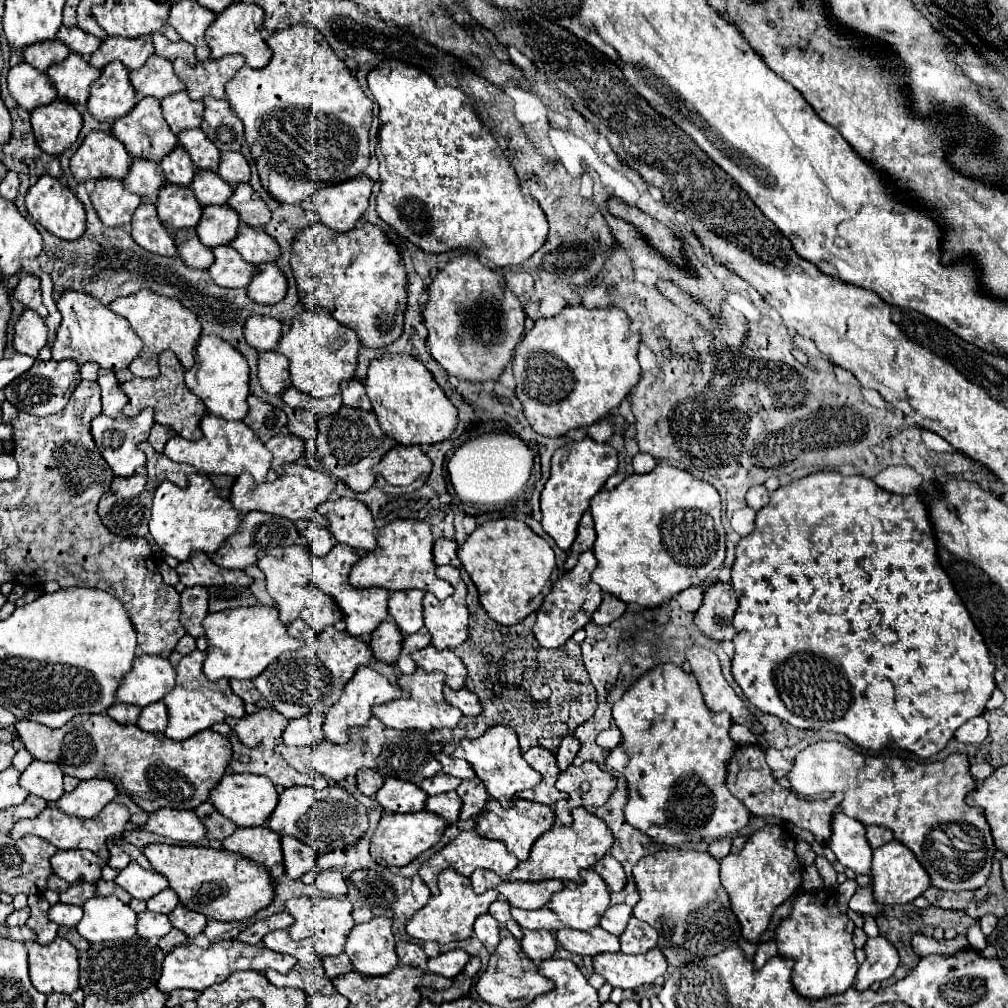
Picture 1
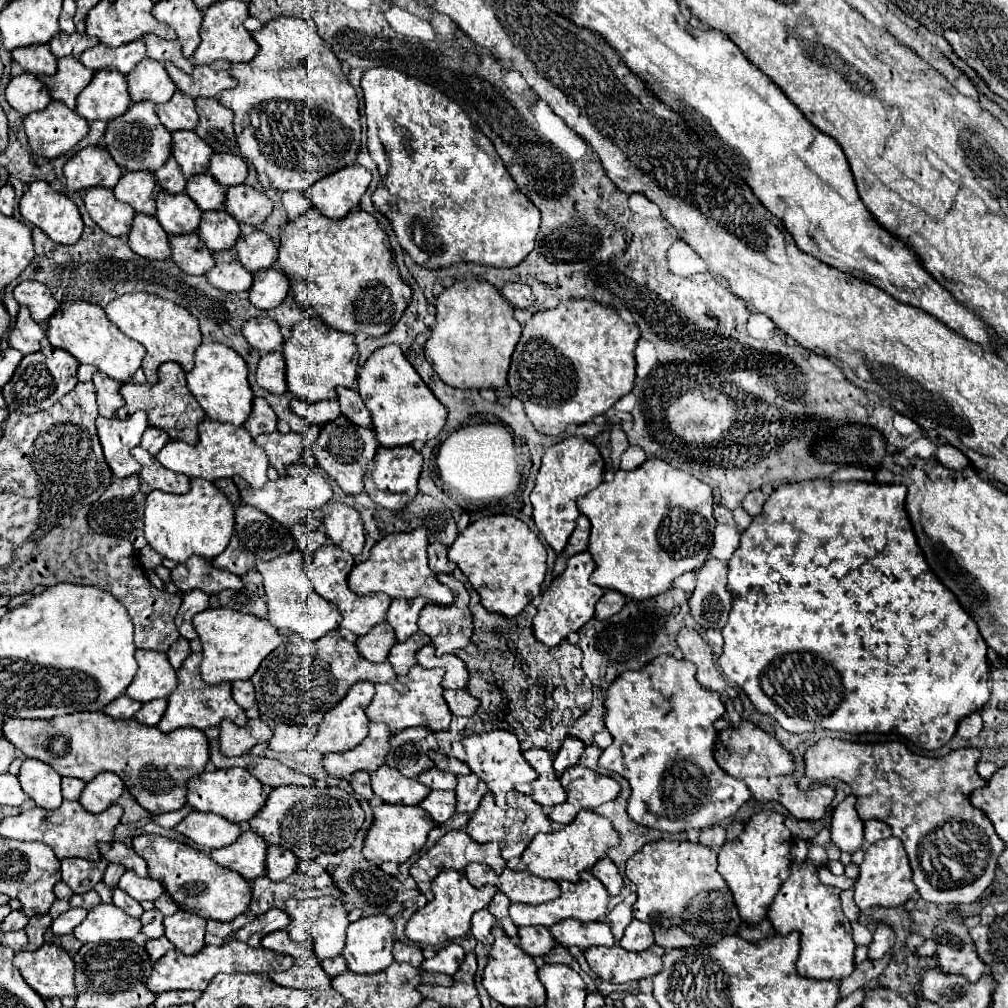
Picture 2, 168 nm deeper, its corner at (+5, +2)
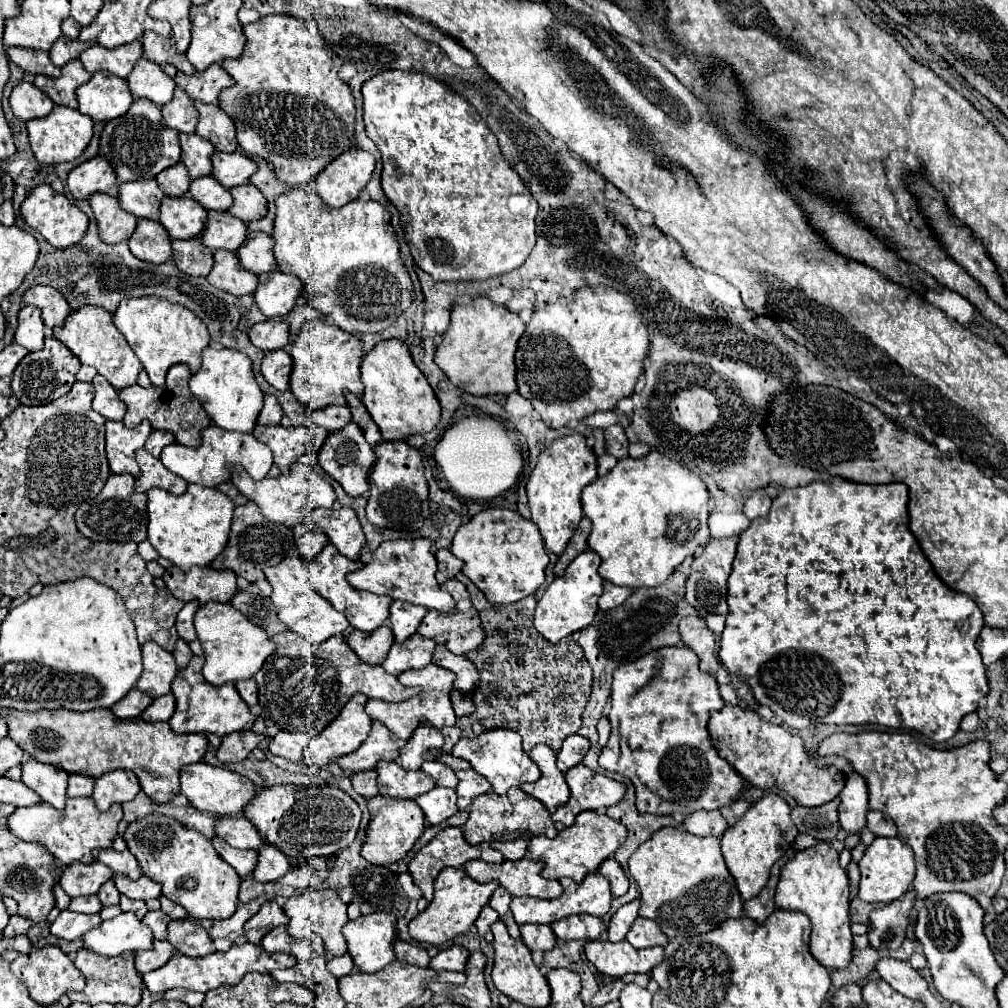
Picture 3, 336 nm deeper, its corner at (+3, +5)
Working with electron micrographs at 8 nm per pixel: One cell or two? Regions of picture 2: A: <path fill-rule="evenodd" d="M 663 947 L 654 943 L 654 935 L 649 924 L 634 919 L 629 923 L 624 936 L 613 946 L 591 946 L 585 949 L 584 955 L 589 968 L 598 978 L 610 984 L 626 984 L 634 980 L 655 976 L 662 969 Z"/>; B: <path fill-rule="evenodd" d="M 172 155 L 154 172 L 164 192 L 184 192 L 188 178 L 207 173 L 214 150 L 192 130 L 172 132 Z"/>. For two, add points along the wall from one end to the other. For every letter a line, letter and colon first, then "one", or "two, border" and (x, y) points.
A: two, border (617, 943), (625, 949), (632, 951), (640, 951), (653, 944)
B: two, border (172, 155), (179, 167), (186, 179)

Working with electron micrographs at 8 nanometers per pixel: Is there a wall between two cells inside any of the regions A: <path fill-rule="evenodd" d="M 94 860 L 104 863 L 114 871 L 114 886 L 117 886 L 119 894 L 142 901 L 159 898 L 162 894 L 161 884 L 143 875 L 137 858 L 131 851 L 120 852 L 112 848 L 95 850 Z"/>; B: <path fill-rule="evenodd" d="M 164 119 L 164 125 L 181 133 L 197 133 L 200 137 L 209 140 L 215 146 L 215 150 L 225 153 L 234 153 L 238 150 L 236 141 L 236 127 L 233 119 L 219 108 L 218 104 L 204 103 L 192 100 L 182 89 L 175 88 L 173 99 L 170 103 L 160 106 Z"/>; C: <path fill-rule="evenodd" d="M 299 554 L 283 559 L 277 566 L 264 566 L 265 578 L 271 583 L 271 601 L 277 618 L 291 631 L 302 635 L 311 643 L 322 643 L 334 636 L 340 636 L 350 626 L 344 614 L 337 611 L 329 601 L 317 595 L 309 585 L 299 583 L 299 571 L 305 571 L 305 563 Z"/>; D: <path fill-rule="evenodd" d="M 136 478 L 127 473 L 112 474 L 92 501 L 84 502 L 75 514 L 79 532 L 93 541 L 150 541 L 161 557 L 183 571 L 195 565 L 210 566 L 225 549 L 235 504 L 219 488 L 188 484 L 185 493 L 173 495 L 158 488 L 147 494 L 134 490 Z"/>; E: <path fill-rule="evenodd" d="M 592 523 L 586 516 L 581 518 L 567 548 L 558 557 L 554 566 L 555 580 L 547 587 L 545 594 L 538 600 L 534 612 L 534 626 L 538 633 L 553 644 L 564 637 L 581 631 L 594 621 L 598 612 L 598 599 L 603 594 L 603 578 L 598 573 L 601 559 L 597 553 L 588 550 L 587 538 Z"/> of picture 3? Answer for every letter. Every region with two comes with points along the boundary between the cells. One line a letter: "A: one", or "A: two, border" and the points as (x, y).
A: two, border (114, 874), (127, 874), (134, 879), (142, 875)
B: two, border (194, 100), (193, 104), (197, 114), (194, 131)
C: one
D: two, border (147, 494), (146, 517), (147, 539)
E: two, border (587, 550), (583, 550), (566, 567), (561, 575), (556, 576)

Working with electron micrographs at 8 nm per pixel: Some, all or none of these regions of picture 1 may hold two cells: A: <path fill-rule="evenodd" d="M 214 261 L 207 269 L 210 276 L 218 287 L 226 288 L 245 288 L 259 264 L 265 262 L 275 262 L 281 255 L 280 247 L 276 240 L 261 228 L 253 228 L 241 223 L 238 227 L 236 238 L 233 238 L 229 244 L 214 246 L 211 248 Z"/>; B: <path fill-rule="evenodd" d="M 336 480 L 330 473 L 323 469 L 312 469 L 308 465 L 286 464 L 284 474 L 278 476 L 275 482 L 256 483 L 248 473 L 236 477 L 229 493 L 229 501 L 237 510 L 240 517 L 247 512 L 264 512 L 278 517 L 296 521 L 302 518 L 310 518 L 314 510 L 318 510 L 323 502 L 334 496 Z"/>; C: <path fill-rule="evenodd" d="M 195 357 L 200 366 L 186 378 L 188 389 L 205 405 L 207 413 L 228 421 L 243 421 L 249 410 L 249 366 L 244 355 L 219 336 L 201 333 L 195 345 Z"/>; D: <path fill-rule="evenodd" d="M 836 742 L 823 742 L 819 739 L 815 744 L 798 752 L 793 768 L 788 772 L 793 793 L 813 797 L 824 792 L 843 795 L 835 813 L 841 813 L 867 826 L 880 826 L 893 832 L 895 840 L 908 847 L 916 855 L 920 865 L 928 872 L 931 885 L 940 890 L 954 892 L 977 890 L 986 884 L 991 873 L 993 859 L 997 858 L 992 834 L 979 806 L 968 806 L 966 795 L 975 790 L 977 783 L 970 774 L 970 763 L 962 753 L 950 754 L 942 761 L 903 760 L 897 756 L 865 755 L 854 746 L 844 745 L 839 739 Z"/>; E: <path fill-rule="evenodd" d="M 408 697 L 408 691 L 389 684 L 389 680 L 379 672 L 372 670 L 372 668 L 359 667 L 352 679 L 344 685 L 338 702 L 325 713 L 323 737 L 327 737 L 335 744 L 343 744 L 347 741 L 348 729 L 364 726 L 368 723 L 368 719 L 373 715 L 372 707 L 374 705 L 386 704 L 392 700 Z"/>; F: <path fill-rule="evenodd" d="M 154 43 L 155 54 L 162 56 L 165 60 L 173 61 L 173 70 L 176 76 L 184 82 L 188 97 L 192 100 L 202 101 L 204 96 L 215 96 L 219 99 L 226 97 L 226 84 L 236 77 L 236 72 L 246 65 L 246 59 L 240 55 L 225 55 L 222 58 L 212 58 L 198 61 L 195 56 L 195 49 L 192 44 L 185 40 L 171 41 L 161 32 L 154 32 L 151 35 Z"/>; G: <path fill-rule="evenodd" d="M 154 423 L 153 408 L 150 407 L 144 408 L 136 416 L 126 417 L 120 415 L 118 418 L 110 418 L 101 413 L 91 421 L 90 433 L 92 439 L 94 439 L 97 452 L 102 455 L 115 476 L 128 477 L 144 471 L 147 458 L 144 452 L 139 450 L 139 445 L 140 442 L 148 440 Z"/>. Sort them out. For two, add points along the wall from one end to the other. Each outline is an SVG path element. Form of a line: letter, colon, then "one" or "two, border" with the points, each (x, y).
A: two, border (228, 244), (242, 256), (255, 267)
B: one
C: one
D: one
E: one
F: two, border (172, 60), (180, 57), (189, 64), (198, 62)
G: one

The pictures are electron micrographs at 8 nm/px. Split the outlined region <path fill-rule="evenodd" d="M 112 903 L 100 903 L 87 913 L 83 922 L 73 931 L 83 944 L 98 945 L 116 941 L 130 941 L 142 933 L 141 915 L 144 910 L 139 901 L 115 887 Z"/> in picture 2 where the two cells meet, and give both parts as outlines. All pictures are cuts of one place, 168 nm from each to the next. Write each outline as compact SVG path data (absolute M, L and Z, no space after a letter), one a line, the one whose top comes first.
M118 887L113 889L112 894L112 904L115 904L115 906L124 910L124 912L129 914L132 918L141 918L144 910L139 901L131 898L131 896L128 896L126 893L123 893L123 890L120 890Z
M100 903L88 911L83 922L73 931L75 938L87 945L130 941L139 938L141 933L140 919L132 918L112 903Z

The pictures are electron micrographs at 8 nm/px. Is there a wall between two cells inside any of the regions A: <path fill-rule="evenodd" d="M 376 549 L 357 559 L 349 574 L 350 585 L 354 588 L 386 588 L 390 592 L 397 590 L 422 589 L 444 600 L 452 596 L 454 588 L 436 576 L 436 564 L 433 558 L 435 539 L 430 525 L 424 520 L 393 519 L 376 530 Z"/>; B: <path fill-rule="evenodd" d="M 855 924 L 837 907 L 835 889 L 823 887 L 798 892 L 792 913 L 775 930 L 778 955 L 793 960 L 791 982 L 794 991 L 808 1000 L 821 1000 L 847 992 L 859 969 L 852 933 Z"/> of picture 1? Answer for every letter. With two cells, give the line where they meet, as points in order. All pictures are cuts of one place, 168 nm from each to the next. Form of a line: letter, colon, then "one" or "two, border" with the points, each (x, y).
A: one
B: one

